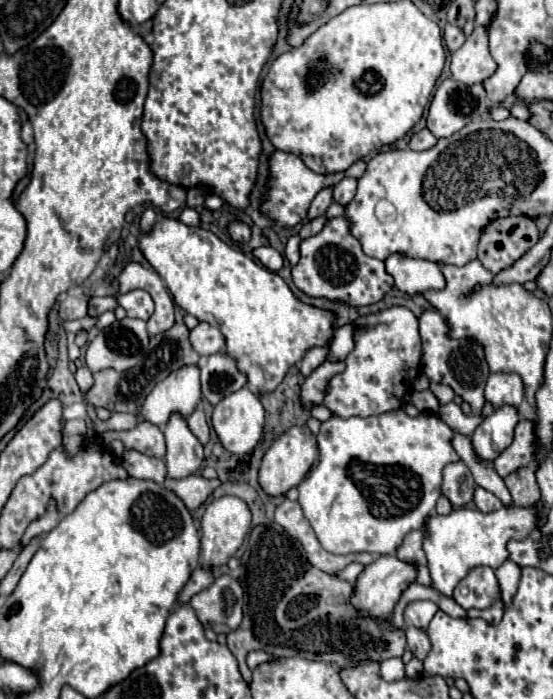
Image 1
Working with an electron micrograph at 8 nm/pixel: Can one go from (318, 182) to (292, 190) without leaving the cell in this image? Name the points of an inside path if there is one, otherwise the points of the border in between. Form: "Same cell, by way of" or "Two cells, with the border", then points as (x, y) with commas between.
Same cell, by way of (309, 194)

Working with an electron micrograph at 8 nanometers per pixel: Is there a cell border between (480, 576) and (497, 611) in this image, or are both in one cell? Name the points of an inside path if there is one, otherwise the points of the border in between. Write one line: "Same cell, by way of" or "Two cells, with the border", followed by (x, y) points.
Two cells, with the border (467, 610), (470, 610), (472, 608), (475, 608), (476, 610), (487, 609), (491, 607), (493, 603), (496, 603), (498, 601), (498, 598), (500, 598)

